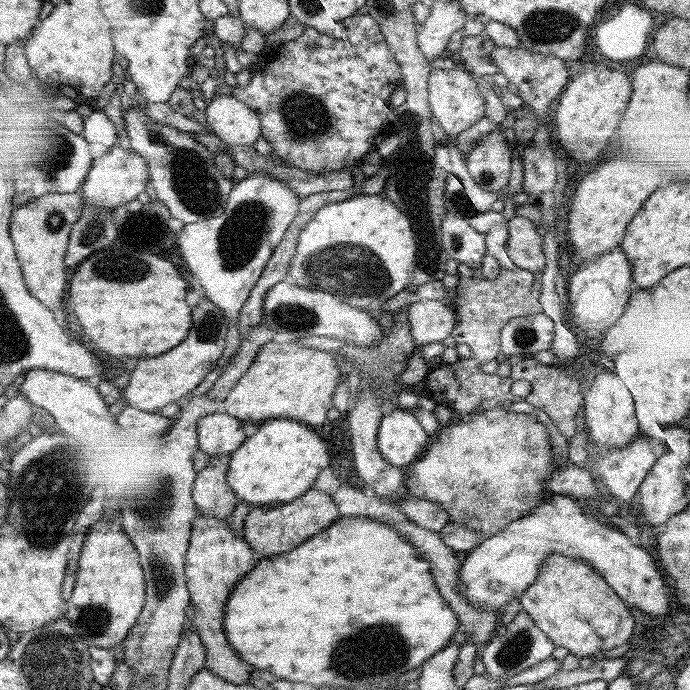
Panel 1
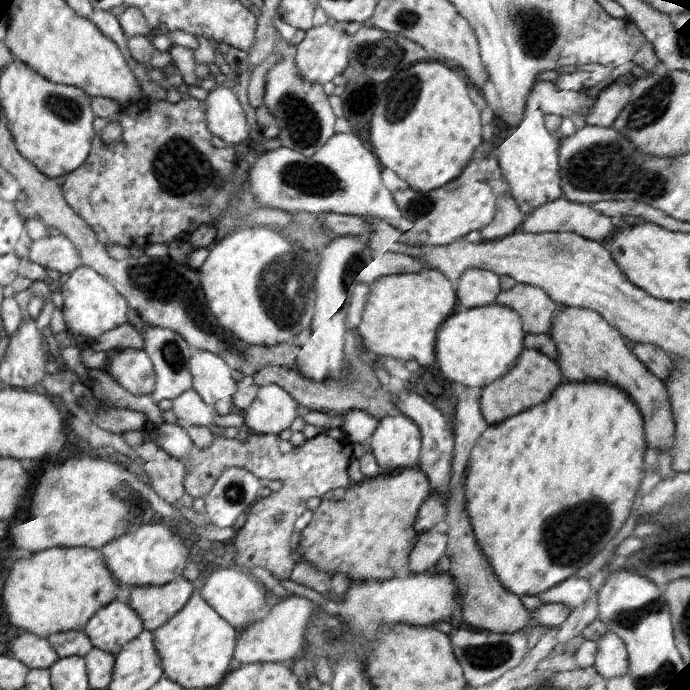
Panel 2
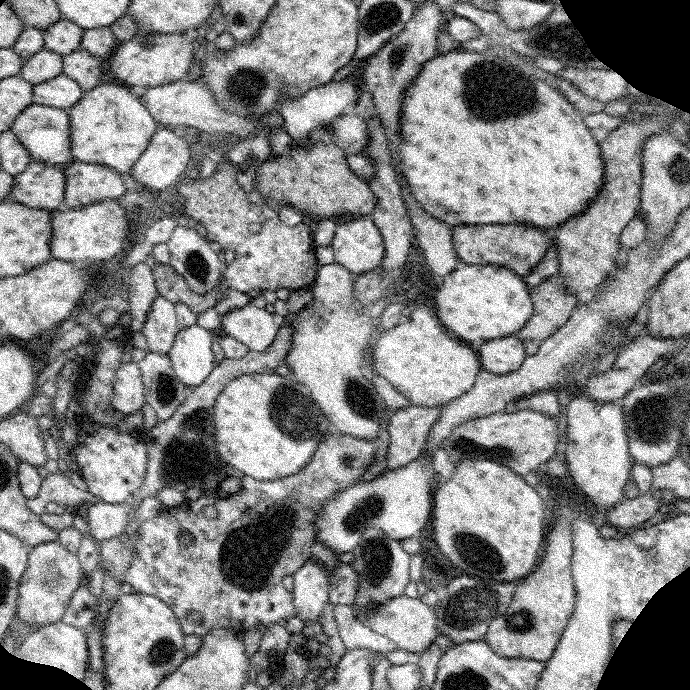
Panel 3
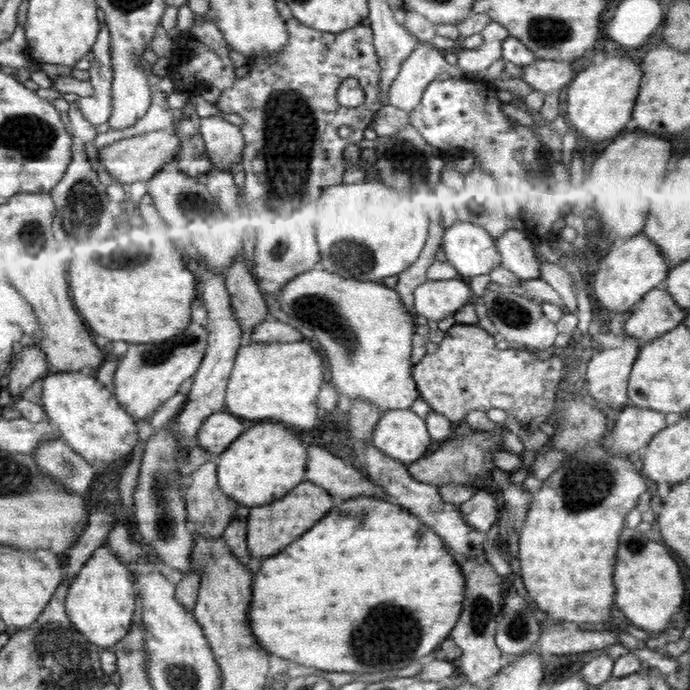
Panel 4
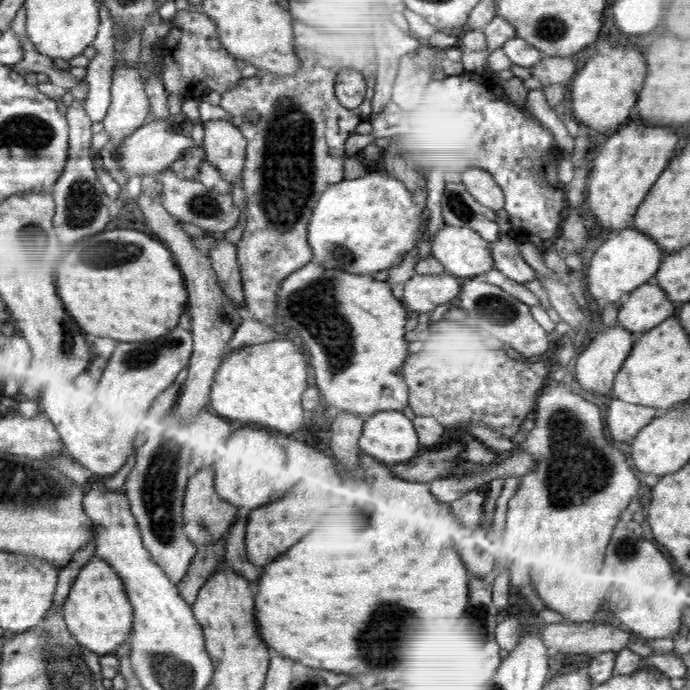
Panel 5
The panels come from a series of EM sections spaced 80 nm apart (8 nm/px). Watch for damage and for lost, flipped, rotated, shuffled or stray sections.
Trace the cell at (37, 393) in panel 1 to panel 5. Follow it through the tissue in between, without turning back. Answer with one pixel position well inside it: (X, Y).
(93, 432)

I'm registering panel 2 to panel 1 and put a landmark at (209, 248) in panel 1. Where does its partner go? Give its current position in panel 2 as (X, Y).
(340, 162)

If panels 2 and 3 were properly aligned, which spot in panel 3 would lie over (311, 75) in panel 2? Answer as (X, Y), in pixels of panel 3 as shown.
(399, 612)

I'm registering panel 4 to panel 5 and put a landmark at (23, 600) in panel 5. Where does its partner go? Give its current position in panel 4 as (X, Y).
(24, 597)

